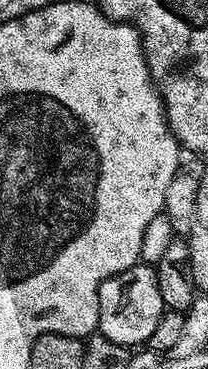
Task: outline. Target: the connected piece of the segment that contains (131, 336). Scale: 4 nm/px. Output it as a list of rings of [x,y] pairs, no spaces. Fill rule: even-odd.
[[[136,263],[130,269],[102,281],[98,289],[99,334],[114,341],[114,345],[122,345],[129,349],[139,348],[147,344],[150,333],[154,333],[165,310],[162,293],[158,289],[155,266]]]

